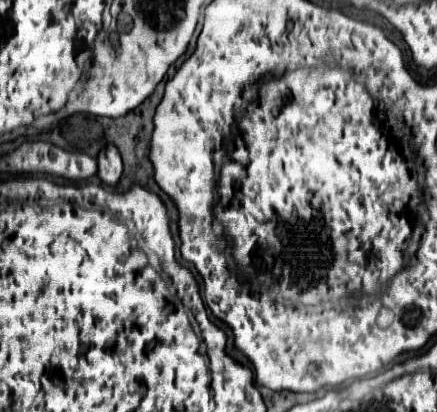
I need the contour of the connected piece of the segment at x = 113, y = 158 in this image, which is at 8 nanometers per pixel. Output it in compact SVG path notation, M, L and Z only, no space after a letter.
M112 144L98 156L98 176L108 186L118 186L118 182L120 182L122 160L120 160L118 150Z

